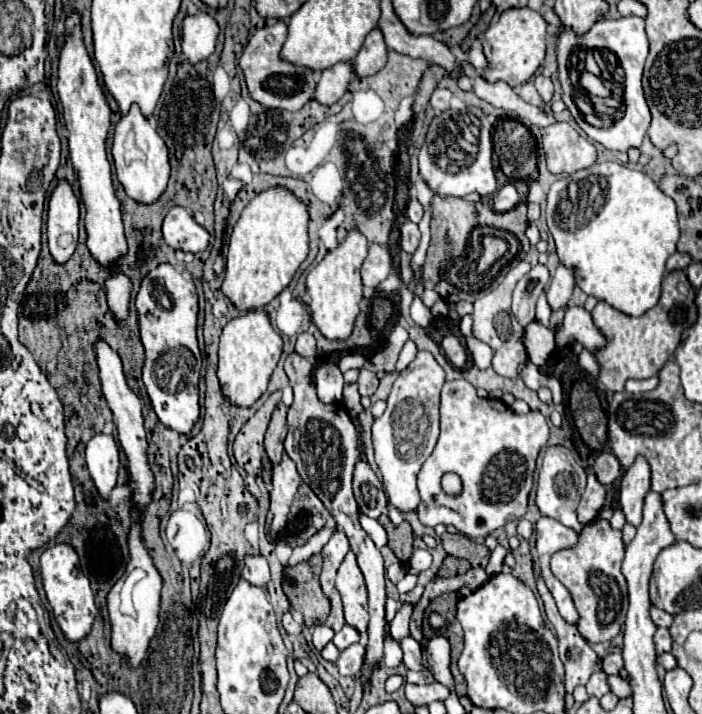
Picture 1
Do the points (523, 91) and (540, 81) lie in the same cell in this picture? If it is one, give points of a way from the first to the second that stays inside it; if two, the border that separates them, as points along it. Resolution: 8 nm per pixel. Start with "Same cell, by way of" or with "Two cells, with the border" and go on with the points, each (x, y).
Two cells, with the border (533, 82), (534, 86), (536, 87), (536, 90), (538, 90), (538, 92), (542, 95), (543, 103), (547, 105)

